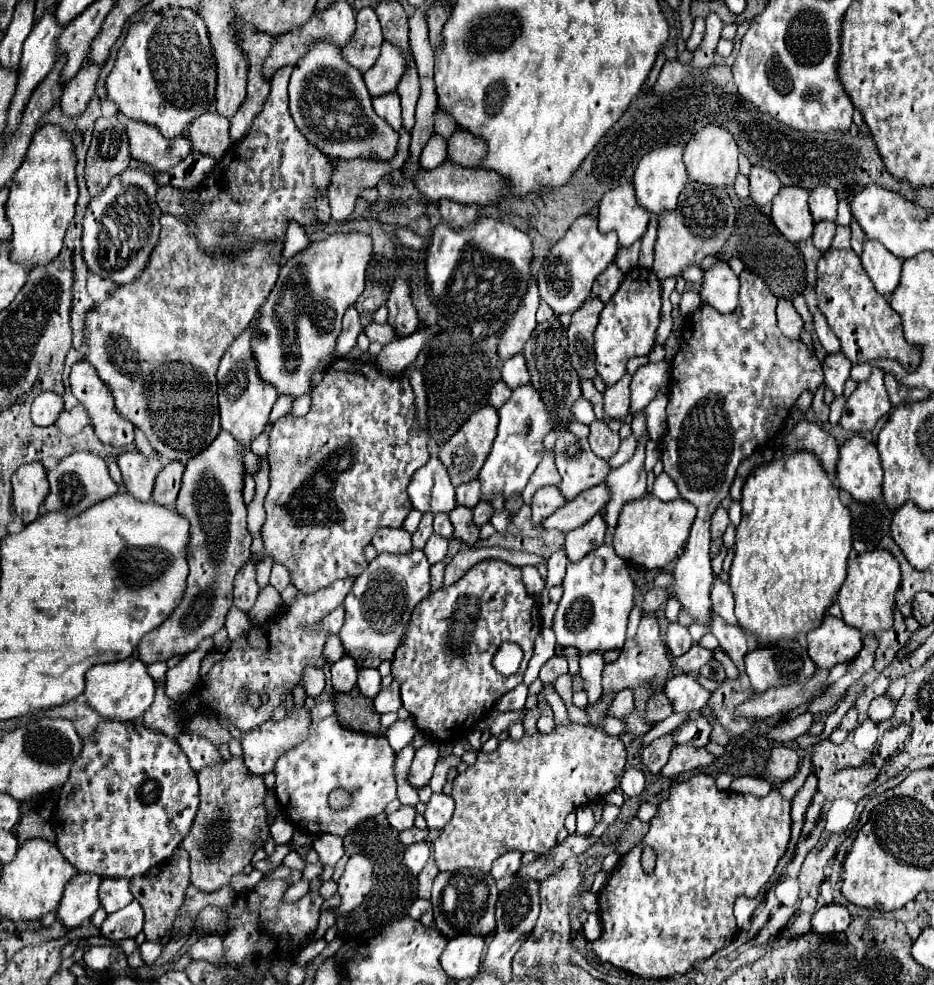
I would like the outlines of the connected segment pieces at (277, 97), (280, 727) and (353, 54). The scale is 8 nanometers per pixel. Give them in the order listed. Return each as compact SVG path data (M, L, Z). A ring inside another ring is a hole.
M286 67L274 75L268 101L260 117L252 123L248 137L232 143L232 149L216 163L212 175L192 191L192 201L200 205L200 213L184 209L184 195L178 189L160 187L158 191L156 199L162 213L180 213L180 217L188 217L196 225L196 239L204 249L212 249L212 253L236 255L238 251L250 249L256 241L284 241L290 221L296 221L304 229L320 223L316 199L328 191L334 163L304 139L290 117L288 79L292 69L294 67ZM218 237L224 241L218 243Z
M292 707L288 717L274 723L273 720L268 720L262 725L248 731L248 733L242 733L242 749L244 749L244 763L246 767L250 769L250 773L256 773L256 775L266 775L274 769L280 753L296 747L300 741L304 741L304 737L308 735L308 723L312 723L310 719L310 713L306 711L306 707L302 709L296 709Z
M364 7L356 13L356 33L348 47L344 47L344 57L360 73L366 73L378 59L382 45L380 21L372 7Z

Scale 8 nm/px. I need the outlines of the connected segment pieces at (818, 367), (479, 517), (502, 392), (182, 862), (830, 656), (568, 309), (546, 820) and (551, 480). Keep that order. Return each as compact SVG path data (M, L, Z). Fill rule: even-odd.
M744 269L742 293L736 311L722 315L710 305L700 305L686 321L682 333L682 345L672 361L670 373L670 401L668 401L668 431L660 441L660 459L664 471L676 481L680 497L692 501L698 509L696 521L690 531L690 539L682 557L676 563L674 591L684 607L698 623L710 625L710 589L712 589L712 567L710 567L710 517L728 495L736 467L744 457L750 457L754 449L778 433L784 427L788 409L796 403L798 395L804 391L816 393L824 383L822 363L816 359L814 349L806 347L800 339L790 339L782 335L776 325L776 295L756 277L752 271Z
M480 501L478 505L476 505L476 509L472 509L474 511L474 523L478 525L478 527L482 527L484 523L488 523L490 521L490 517L492 517L492 513L494 513L494 507L492 507L492 503L490 501Z
M498 381L490 391L490 405L494 405L494 407L504 405L504 401L510 397L510 393L512 393L512 389L508 389L508 385L504 385L504 381Z
M182 847L176 849L176 853L172 853L172 857L168 857L168 861L162 861L160 865L156 865L148 873L144 873L144 877L132 877L130 891L144 909L144 929L142 931L148 941L158 941L172 929L174 917L184 901L184 893L186 893L188 885L190 885L188 853L184 853Z
M826 615L820 627L808 633L808 655L820 669L854 661L860 649L862 633L832 615Z
M592 215L578 217L566 235L554 243L544 259L538 275L536 285L540 289L540 297L554 309L556 315L560 313L574 313L584 305L590 297L594 279L614 261L618 251L618 237L616 233L600 233L596 219Z
M556 725L552 733L526 735L520 741L506 739L496 751L478 751L478 759L454 779L452 797L456 809L440 837L434 841L434 857L440 871L456 871L462 867L488 873L492 863L506 851L534 851L542 855L556 845L556 835L564 827L566 815L580 805L602 799L618 787L618 777L626 767L626 749L618 737L606 735L596 725Z
M544 449L544 455L542 455L540 465L538 465L536 471L532 473L528 485L524 487L522 499L524 499L526 503L530 503L532 495L536 493L536 489L540 489L540 487L544 487L544 485L554 485L554 487L560 485L560 475L556 473L556 465L554 465L554 459L552 459L552 455L548 453L548 449Z

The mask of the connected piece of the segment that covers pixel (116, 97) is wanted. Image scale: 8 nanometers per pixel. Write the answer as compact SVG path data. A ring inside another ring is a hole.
M166 9L154 13L148 21L132 23L124 39L124 45L118 51L116 65L106 79L106 95L118 105L122 115L158 127L158 131L168 139L184 135L188 125L200 113L208 111L206 107L214 103L214 91L216 61L212 55L206 25L194 9Z

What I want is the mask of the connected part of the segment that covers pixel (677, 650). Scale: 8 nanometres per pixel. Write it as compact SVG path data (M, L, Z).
M672 623L666 631L666 645L674 657L680 657L692 647L692 637L688 627L682 627L678 623Z

